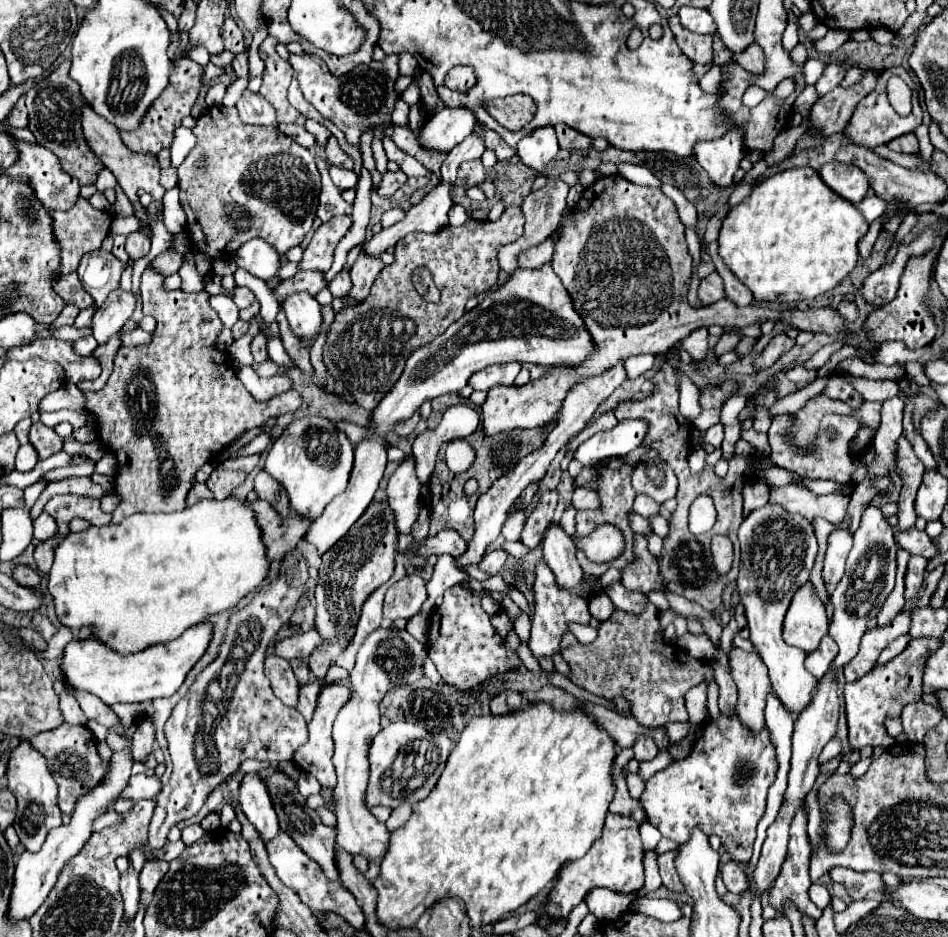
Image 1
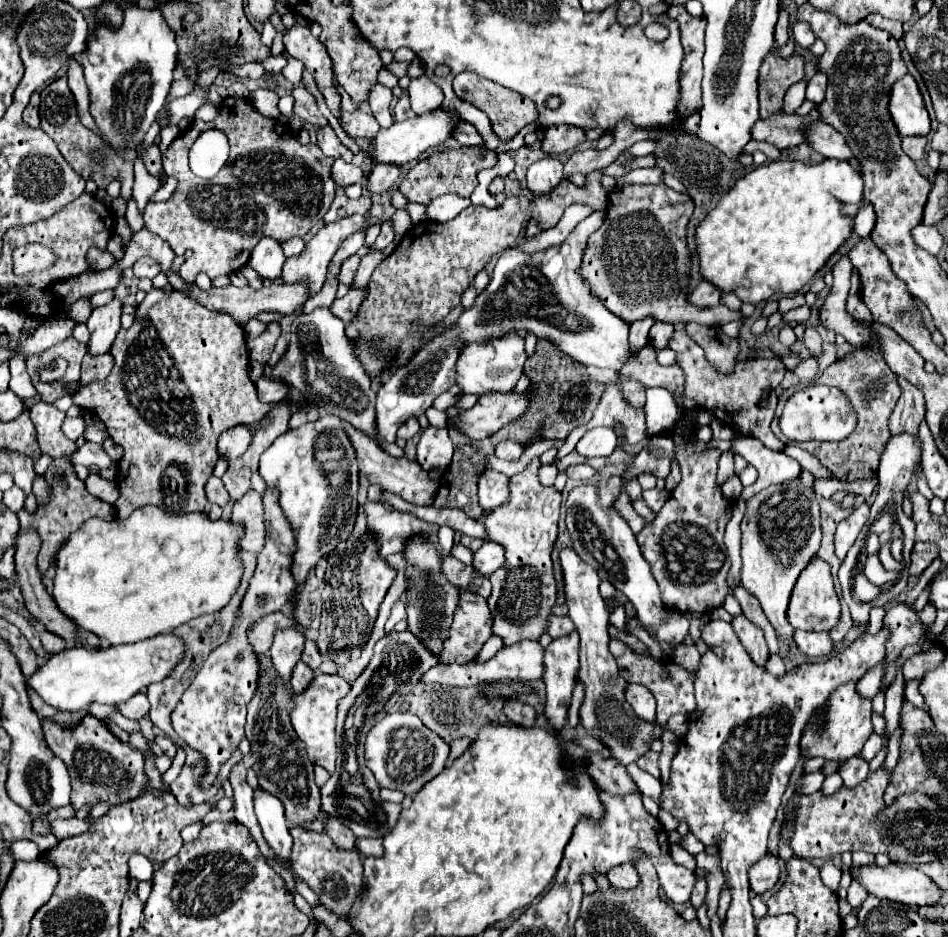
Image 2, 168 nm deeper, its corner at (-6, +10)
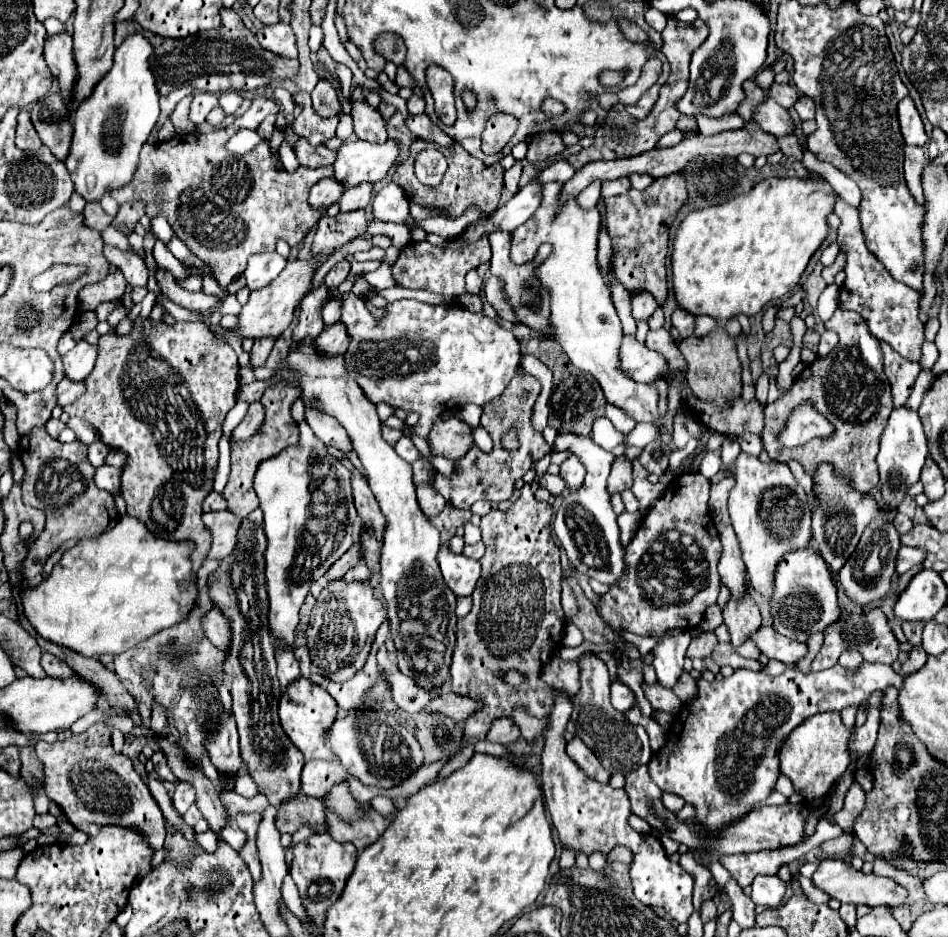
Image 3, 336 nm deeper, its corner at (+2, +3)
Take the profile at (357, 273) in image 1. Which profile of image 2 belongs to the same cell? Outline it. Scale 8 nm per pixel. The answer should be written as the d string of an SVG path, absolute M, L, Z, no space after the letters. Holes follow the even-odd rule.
M350 288L350 292L348 292L344 298L334 300L330 312L348 326L348 324L352 324L352 320L356 318L358 308L360 308L360 304L362 304L364 298L366 298L366 290L364 290L364 292L356 292L354 288Z

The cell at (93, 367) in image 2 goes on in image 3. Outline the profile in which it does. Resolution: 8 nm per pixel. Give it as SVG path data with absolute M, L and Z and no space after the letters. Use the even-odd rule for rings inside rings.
M64 377L58 383L58 405L70 405L74 403L80 395L84 395L86 391L86 383L84 381L72 381L68 377Z

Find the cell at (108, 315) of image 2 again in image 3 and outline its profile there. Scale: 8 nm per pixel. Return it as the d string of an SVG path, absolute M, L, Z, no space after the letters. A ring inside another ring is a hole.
M78 341L78 345L64 355L66 377L70 379L86 379L92 373L92 367L98 359L98 345L90 345L88 341Z

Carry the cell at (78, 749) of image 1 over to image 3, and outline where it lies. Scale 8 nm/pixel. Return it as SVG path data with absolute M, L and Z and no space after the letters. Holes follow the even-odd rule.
M98 723L80 735L72 735L56 743L38 741L36 755L44 765L46 795L60 805L76 829L94 835L94 827L100 829L108 823L132 827L144 833L154 849L162 849L166 837L162 811L142 777L134 771L132 759L112 749L110 729L106 725Z

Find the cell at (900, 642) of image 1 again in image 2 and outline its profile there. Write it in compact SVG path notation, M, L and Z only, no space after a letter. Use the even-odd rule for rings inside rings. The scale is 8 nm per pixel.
M880 664L880 668L874 668L872 672L868 672L868 676L864 676L864 680L856 682L856 694L872 700L880 690L882 676L884 676L884 664Z

